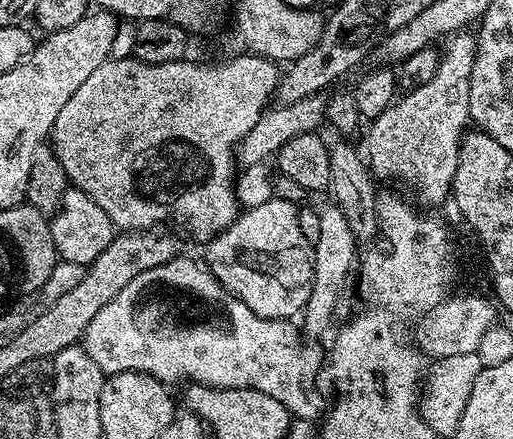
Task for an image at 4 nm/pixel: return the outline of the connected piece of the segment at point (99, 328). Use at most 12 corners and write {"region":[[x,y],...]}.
{"region":[[178,255],[130,279],[82,348],[106,375],[326,409],[325,354]]}

